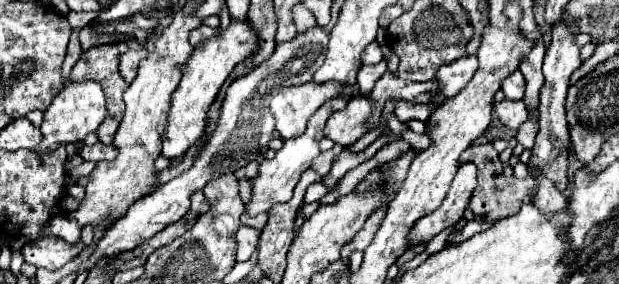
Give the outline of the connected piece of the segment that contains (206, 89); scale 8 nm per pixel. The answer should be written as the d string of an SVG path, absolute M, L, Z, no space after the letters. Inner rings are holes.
M232 22L226 30L218 32L218 36L204 40L194 48L194 54L190 56L188 70L182 76L182 82L172 94L172 108L168 112L166 128L164 128L164 142L162 142L162 156L168 160L182 158L188 148L202 136L204 132L204 118L214 102L218 90L226 82L228 74L236 64L252 56L256 50L256 34L252 32L252 26L248 22Z

